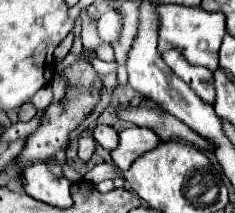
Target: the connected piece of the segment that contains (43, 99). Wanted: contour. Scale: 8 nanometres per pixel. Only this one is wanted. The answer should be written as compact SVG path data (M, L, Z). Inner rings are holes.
M51 85L41 87L41 91L37 91L37 95L33 95L33 99L31 99L31 103L33 103L39 111L41 111L41 109L45 109L45 107L49 107L49 105L51 105L51 101L53 101Z

